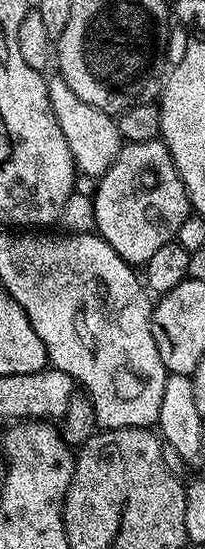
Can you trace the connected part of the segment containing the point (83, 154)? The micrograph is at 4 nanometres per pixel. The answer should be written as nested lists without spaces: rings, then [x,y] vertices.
[[[61,77],[52,78],[48,82],[49,101],[53,105],[53,117],[57,117],[57,125],[61,125],[61,133],[65,133],[65,141],[69,141],[69,153],[73,153],[76,172],[94,177],[105,174],[117,161],[119,150],[125,141],[119,136],[119,124],[112,116],[101,109],[88,105],[69,89],[69,85]]]

